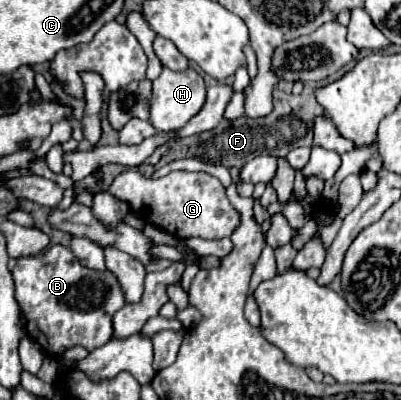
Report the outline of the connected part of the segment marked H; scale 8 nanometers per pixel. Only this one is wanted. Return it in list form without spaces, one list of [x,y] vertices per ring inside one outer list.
[[[163,68],[159,78],[153,80],[153,98],[151,98],[151,114],[149,122],[155,126],[157,132],[169,132],[175,128],[183,128],[199,108],[203,108],[203,100],[207,94],[205,80],[199,72],[193,68],[187,68],[183,72],[171,72],[169,68]]]

